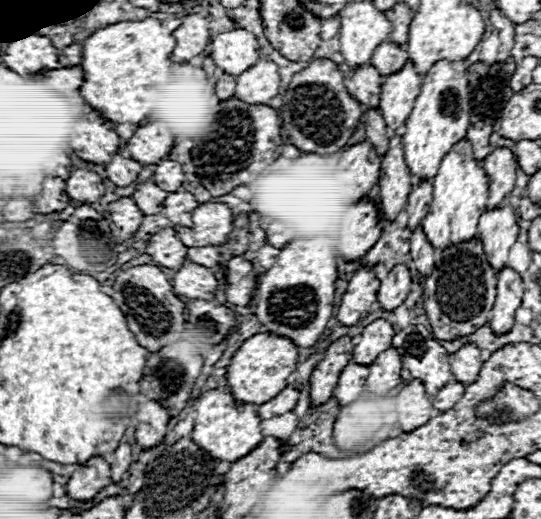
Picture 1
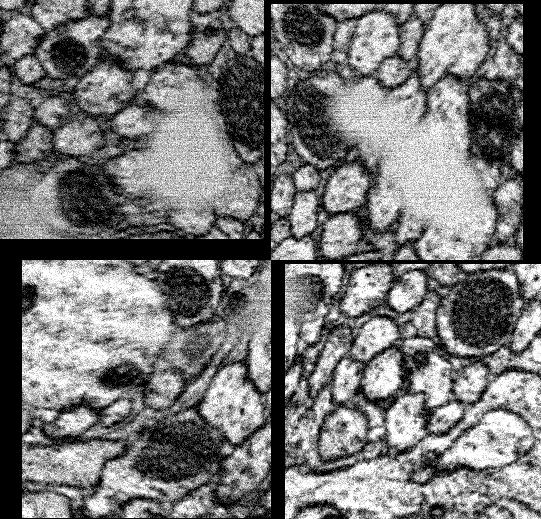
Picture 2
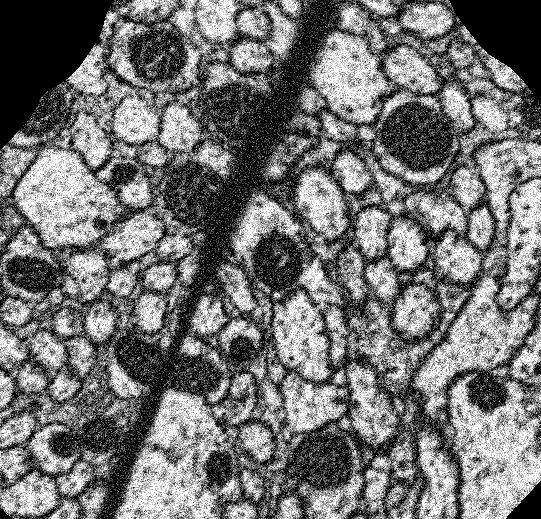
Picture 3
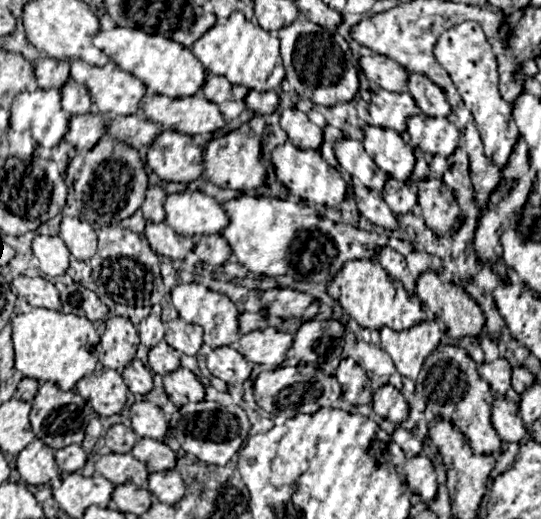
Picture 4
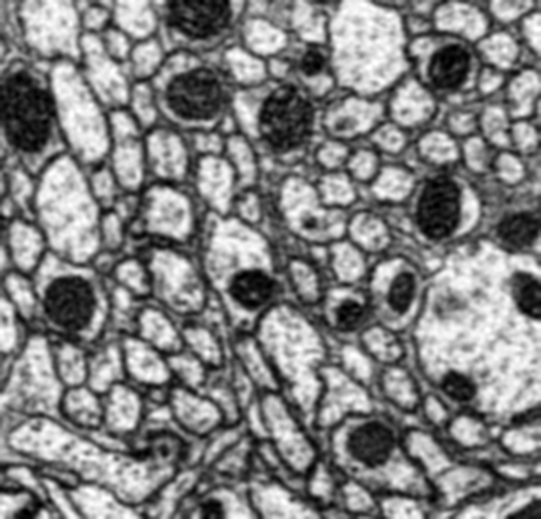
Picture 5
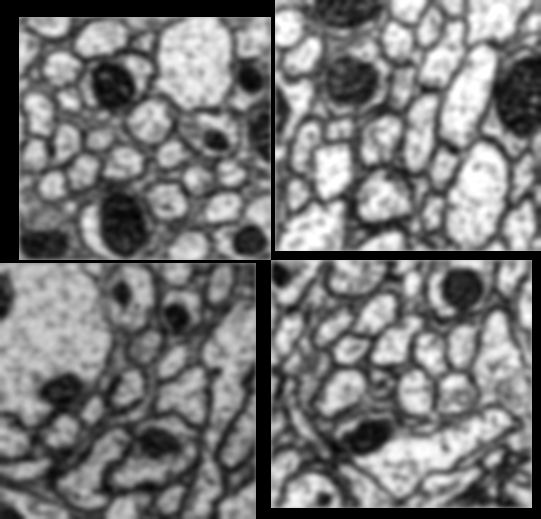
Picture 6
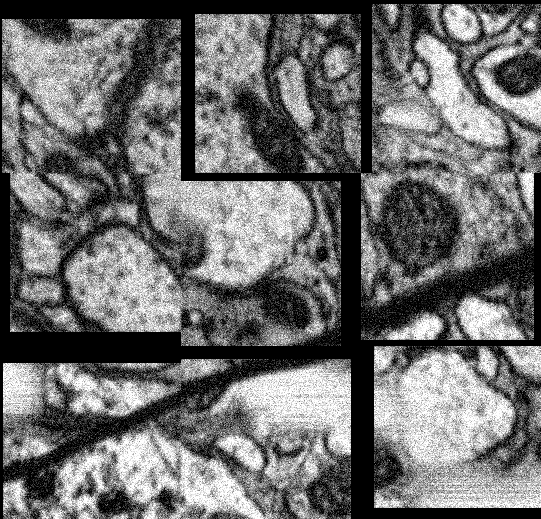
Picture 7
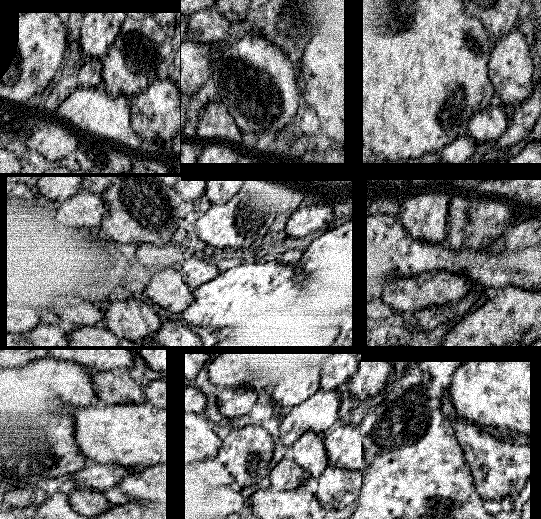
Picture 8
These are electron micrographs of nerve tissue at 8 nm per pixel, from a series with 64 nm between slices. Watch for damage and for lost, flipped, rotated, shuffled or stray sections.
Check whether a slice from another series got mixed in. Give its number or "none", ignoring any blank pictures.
7

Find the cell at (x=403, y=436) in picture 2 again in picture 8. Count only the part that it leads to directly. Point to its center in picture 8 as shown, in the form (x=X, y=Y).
(x=349, y=446)

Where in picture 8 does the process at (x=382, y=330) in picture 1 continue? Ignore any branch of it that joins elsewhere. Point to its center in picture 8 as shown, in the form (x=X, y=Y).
(x=297, y=387)

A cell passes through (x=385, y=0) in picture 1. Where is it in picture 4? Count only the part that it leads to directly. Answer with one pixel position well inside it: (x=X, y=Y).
(x=2, y=76)

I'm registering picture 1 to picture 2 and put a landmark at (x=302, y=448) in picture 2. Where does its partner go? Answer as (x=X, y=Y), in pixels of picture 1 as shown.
(x=320, y=436)

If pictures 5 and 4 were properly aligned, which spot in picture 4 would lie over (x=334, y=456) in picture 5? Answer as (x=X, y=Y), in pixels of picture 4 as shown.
(x=458, y=347)

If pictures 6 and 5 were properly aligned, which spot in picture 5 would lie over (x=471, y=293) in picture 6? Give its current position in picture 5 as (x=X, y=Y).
(x=60, y=305)

